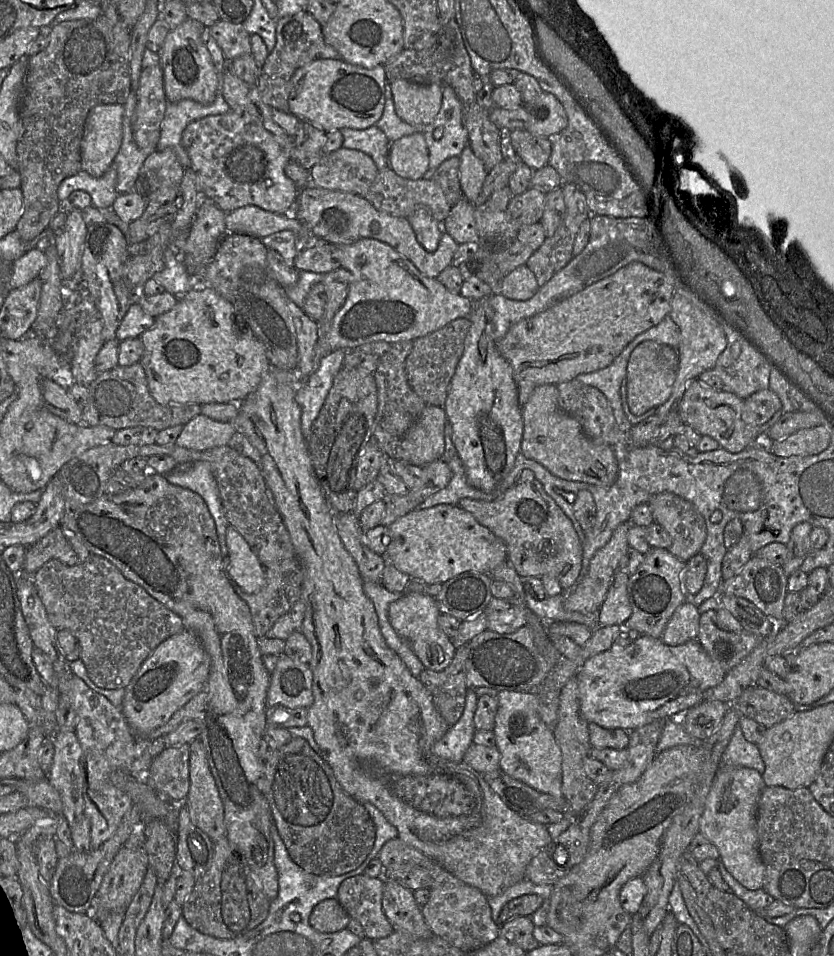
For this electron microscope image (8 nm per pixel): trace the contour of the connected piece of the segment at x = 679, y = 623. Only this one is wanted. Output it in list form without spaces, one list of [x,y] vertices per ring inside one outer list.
[[[686,600],[667,623],[660,639],[666,645],[676,646],[697,638],[700,613],[697,607]]]

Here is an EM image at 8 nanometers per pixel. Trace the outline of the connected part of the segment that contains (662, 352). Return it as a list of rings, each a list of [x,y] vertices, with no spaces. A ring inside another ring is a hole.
[[[644,341],[632,351],[627,365],[627,402],[634,415],[641,415],[665,403],[671,395],[679,365],[677,349],[654,341]]]

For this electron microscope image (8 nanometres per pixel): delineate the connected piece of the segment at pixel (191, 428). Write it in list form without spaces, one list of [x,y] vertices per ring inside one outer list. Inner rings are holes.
[[[200,414],[183,427],[175,444],[195,451],[205,451],[227,446],[236,432],[234,421],[219,422]]]

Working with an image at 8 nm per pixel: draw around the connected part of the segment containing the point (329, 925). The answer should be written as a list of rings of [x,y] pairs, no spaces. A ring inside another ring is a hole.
[[[336,898],[318,903],[310,915],[310,925],[321,933],[335,933],[346,929],[350,916]]]

